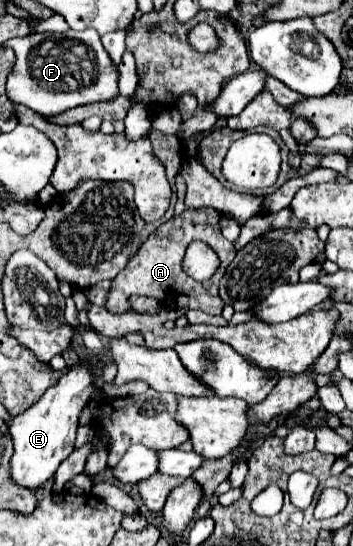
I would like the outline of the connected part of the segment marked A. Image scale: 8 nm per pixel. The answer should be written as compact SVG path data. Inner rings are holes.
M203 208L203 210L185 210L181 216L171 218L169 222L165 222L163 226L159 226L141 246L141 250L137 250L137 254L131 258L131 262L121 270L121 274L117 274L117 278L113 280L111 292L109 292L109 300L107 300L107 310L113 314L123 314L127 310L127 298L131 294L139 294L139 296L151 296L157 298L161 304L169 306L169 308L177 308L177 306L187 306L187 308L195 308L195 310L203 310L207 314L221 314L225 302L219 298L219 280L225 274L225 268L229 266L229 262L235 258L235 248L229 240L223 238L221 230L219 230L219 214L213 208ZM193 240L203 240L207 242L219 256L221 266L217 270L217 274L207 280L207 282L197 282L191 276L185 274L183 270L183 256L187 246Z

